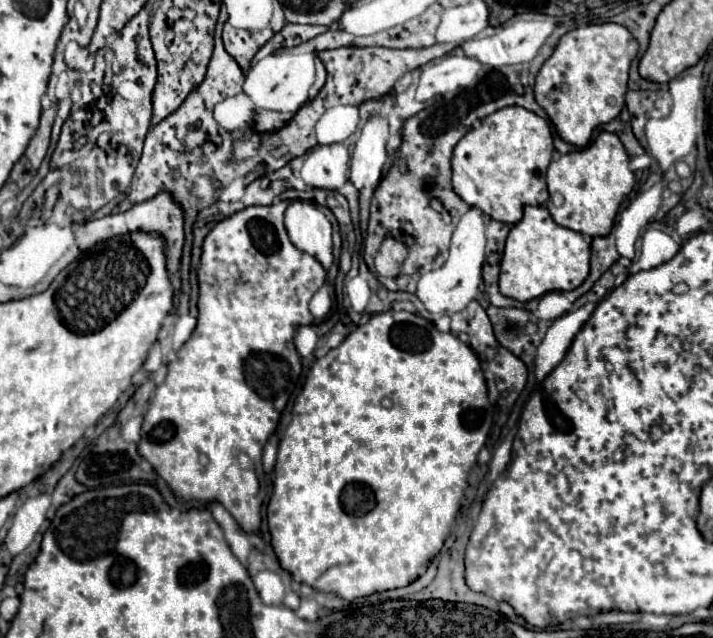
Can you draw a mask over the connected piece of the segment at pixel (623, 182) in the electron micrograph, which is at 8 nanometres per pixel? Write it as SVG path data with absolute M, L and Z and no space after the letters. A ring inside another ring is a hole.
M602 131L586 149L566 153L548 167L548 211L552 219L572 231L590 237L610 233L620 203L634 187L634 173L628 167L630 157L618 135Z

